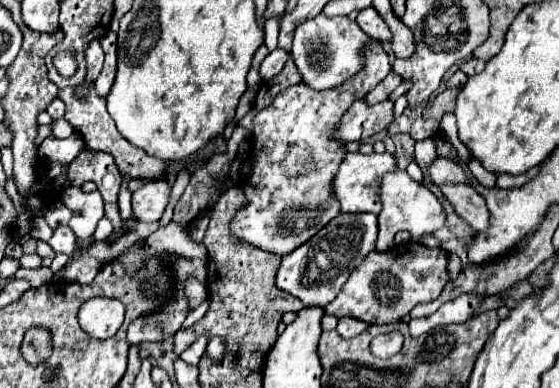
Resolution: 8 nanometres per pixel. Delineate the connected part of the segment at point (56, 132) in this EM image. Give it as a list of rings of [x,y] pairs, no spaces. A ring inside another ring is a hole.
[[[64,117],[53,120],[51,126],[51,135],[53,135],[55,138],[65,139],[72,135],[72,126],[64,119]]]

